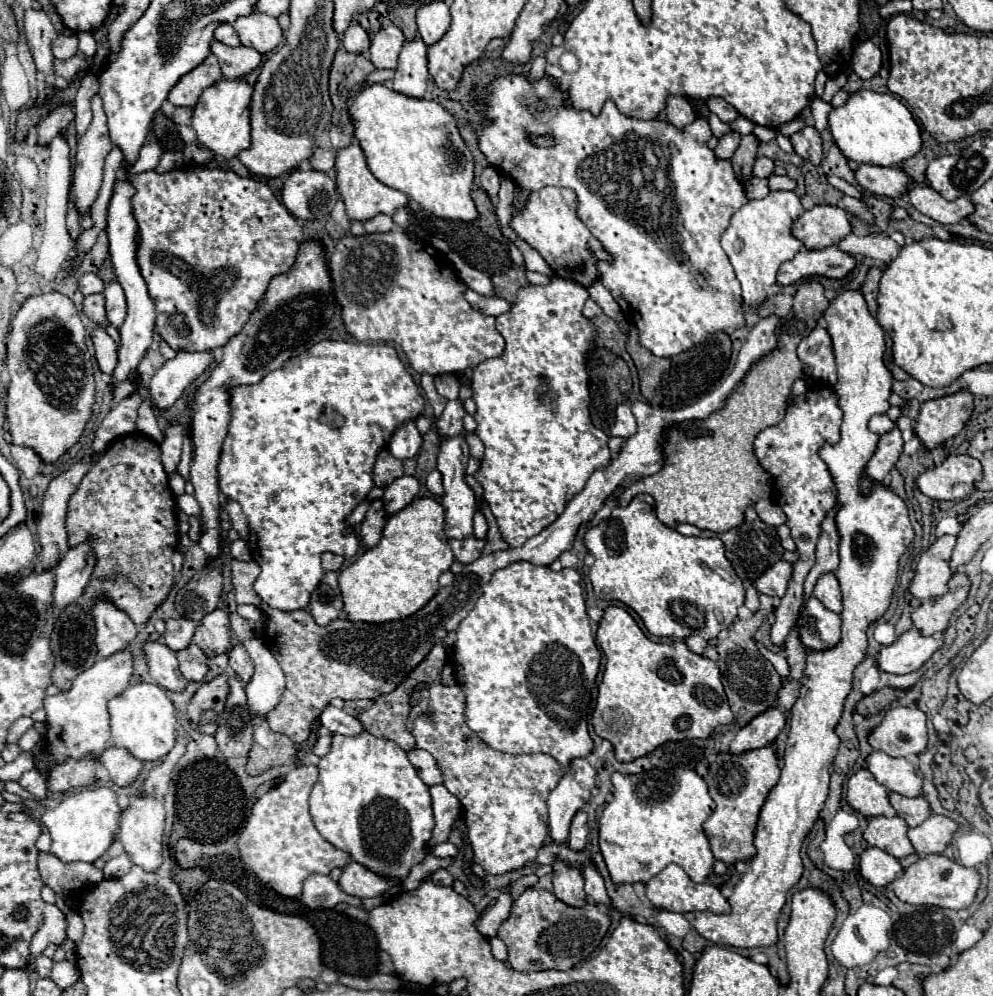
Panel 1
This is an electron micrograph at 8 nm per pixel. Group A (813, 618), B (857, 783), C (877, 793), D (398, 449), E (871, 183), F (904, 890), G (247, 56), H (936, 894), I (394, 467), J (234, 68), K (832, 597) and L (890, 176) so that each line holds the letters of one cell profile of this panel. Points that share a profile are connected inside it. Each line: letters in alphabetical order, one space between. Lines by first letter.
A
B C
D
E L
F H
G J
I
K

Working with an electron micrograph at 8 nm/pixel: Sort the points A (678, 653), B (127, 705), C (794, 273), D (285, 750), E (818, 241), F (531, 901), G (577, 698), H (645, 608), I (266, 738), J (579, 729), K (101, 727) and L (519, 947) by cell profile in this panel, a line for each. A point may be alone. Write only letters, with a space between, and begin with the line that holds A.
A
B
C
D I
E
F L
G J
H
K

